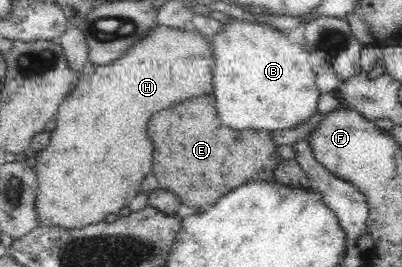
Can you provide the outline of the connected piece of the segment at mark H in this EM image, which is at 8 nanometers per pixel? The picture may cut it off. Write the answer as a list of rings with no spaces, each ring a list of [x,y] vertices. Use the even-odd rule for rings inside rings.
[[[157,23],[145,33],[145,37],[129,46],[122,57],[95,68],[94,73],[83,72],[78,76],[77,84],[59,106],[55,119],[57,128],[52,132],[49,145],[34,153],[34,170],[39,184],[36,206],[38,223],[41,226],[61,225],[66,229],[81,229],[103,221],[109,212],[119,212],[121,207],[128,206],[141,192],[145,175],[153,169],[153,143],[147,135],[147,121],[153,115],[151,111],[167,109],[191,97],[213,95],[213,65],[215,52],[211,38],[190,25],[187,29],[171,29]]]

